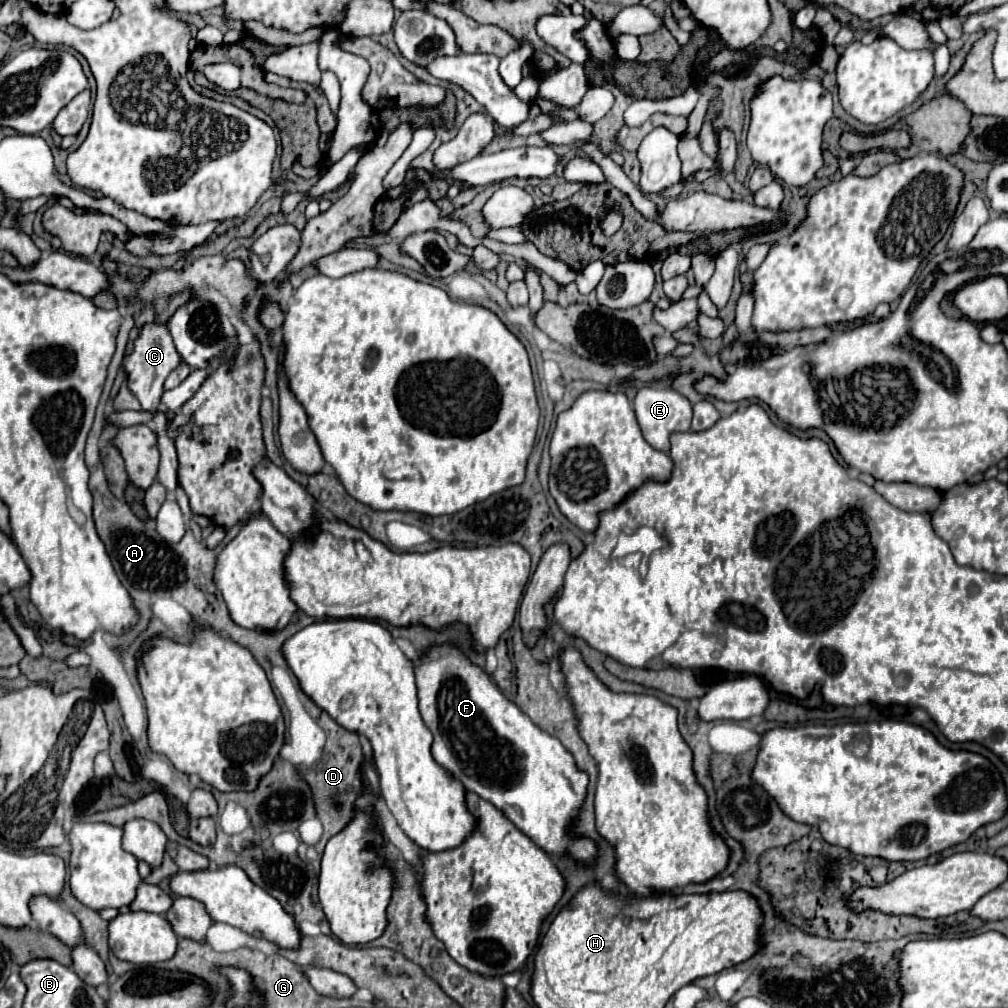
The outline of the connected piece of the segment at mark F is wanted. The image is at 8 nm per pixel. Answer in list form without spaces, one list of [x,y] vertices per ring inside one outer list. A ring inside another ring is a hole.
[[[448,646],[434,648],[420,660],[420,666],[416,668],[416,684],[422,720],[434,736],[432,758],[448,768],[468,792],[494,804],[520,832],[550,856],[556,860],[568,858],[580,868],[592,868],[598,858],[598,844],[584,834],[572,832],[572,824],[582,812],[588,794],[588,772],[578,768],[572,752],[568,752],[558,738],[532,724],[532,720],[490,682],[490,676],[470,664],[460,650]]]

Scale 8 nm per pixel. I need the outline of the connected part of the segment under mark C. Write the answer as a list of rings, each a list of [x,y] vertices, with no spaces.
[[[144,324],[138,338],[134,340],[134,350],[130,354],[124,354],[122,370],[126,374],[128,390],[140,400],[144,410],[156,410],[156,402],[160,400],[160,394],[164,392],[164,380],[172,370],[176,370],[182,364],[182,358],[172,342],[170,330],[166,324]]]

